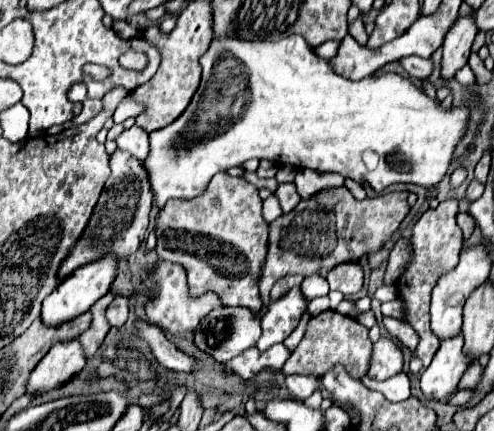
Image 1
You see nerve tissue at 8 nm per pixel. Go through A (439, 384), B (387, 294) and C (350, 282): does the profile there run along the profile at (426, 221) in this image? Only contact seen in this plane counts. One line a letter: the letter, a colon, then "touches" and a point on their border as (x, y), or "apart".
A: touches (434, 354)
B: touches (397, 289)
C: apart

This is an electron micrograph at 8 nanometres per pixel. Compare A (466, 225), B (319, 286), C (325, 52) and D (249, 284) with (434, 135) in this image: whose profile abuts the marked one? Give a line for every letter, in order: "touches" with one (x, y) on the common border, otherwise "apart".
A: apart
B: apart
C: touches (319, 55)
D: touches (198, 194)

